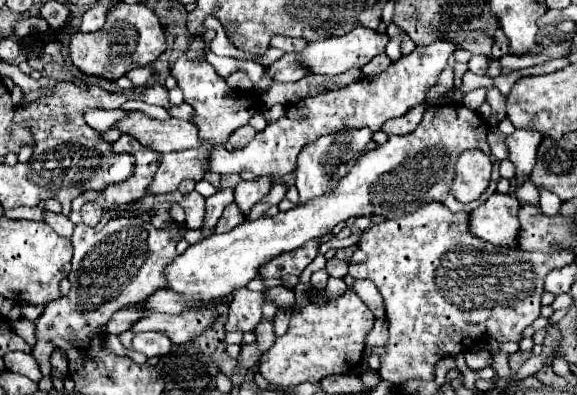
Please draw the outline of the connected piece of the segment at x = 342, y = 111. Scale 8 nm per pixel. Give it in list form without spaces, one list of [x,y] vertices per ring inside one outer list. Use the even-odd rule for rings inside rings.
[[[437,40],[429,46],[417,46],[427,48],[427,52],[413,50],[409,56],[399,58],[393,62],[383,76],[363,78],[361,82],[349,84],[341,90],[327,90],[317,96],[309,96],[299,100],[297,104],[289,104],[285,114],[271,126],[267,126],[263,132],[259,132],[249,146],[237,152],[225,150],[225,146],[215,146],[211,150],[211,170],[217,174],[235,174],[249,170],[257,176],[285,176],[293,174],[297,168],[297,154],[317,138],[341,130],[353,130],[361,126],[369,126],[369,130],[377,132],[389,118],[397,118],[407,114],[413,106],[419,106],[425,102],[427,92],[437,84],[439,74],[447,68],[451,52],[455,52],[455,46],[447,40]]]

